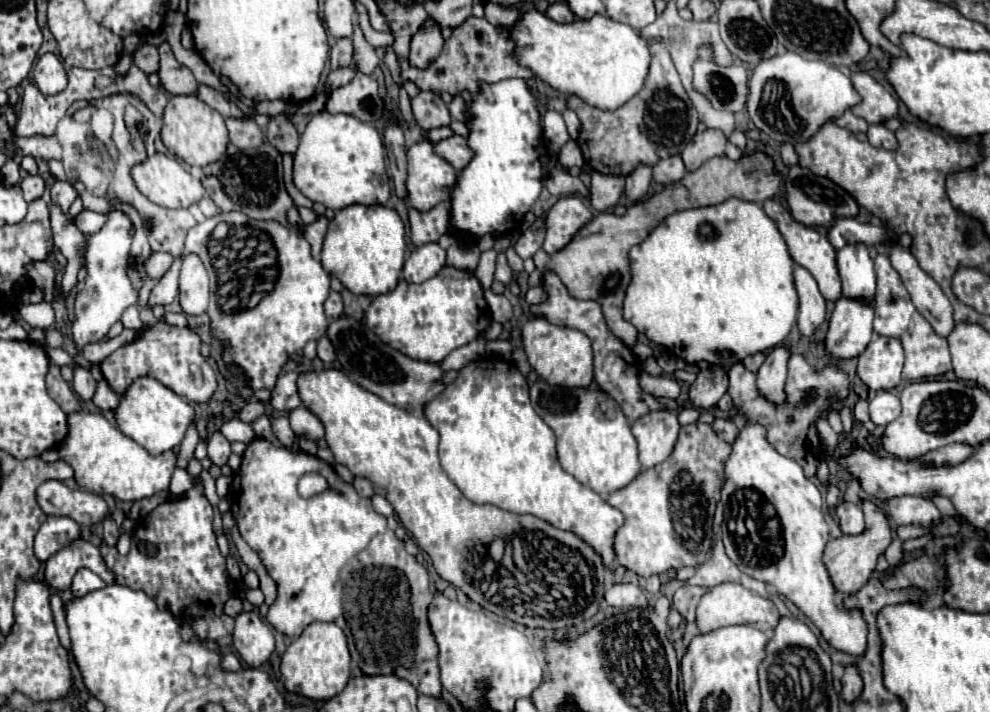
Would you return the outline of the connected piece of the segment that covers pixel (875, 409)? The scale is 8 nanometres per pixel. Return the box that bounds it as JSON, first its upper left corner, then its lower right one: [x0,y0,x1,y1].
[870,394,902,424]

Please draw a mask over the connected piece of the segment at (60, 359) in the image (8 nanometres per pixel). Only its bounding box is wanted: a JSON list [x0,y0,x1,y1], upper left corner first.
[46,347,77,367]

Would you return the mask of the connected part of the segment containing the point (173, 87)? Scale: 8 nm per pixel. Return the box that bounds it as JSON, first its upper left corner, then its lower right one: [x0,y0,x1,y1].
[160,42,198,94]

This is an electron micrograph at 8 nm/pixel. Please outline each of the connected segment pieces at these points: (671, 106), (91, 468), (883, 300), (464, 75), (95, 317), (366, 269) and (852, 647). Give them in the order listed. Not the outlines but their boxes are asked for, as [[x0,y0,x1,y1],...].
[[566,40,698,176],[58,412,176,502],[874,252,952,380],[400,16,534,96],[72,212,138,348],[322,204,404,296],[722,424,868,656]]

